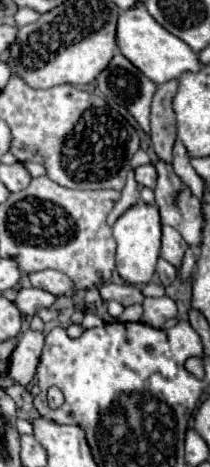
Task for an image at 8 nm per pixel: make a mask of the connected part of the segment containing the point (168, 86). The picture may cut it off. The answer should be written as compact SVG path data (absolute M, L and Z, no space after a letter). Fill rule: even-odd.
M170 80L158 86L152 100L150 114L150 136L156 150L156 156L170 164L172 162L172 146L176 142L176 116L172 110L172 98L176 94L178 80Z

